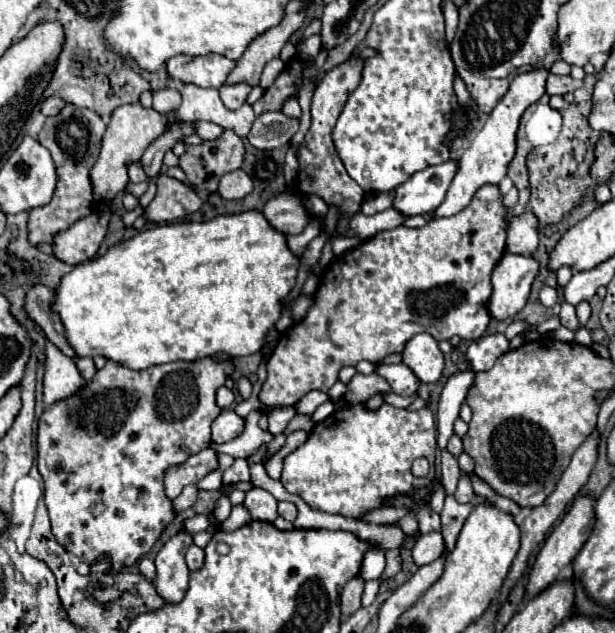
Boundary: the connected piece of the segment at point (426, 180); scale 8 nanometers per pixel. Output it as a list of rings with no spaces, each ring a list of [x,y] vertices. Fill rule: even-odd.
[[[446,161],[442,165],[434,165],[430,169],[414,173],[414,177],[394,189],[392,207],[406,217],[426,215],[434,211],[442,203],[450,181],[456,175],[456,169],[456,161]]]

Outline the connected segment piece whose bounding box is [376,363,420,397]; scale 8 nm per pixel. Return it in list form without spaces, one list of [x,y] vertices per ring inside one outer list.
[[[378,365],[376,367],[376,373],[386,377],[386,381],[390,383],[392,391],[398,393],[398,395],[412,395],[418,391],[418,377],[406,367],[406,365]]]

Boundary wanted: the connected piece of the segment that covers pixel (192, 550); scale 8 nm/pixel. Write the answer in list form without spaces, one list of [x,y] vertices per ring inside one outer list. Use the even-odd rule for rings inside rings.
[[[190,545],[185,554],[185,561],[190,571],[200,569],[204,563],[204,549],[200,549],[198,545]]]

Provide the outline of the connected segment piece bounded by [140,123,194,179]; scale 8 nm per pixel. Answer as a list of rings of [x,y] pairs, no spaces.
[[[178,123],[178,125],[170,127],[164,135],[160,135],[156,141],[152,141],[152,143],[148,145],[148,149],[144,151],[142,159],[140,159],[146,177],[148,177],[148,179],[154,179],[154,177],[160,173],[164,153],[166,153],[176,141],[180,141],[182,137],[192,135],[192,133],[194,133],[194,129],[192,129],[188,123]]]

